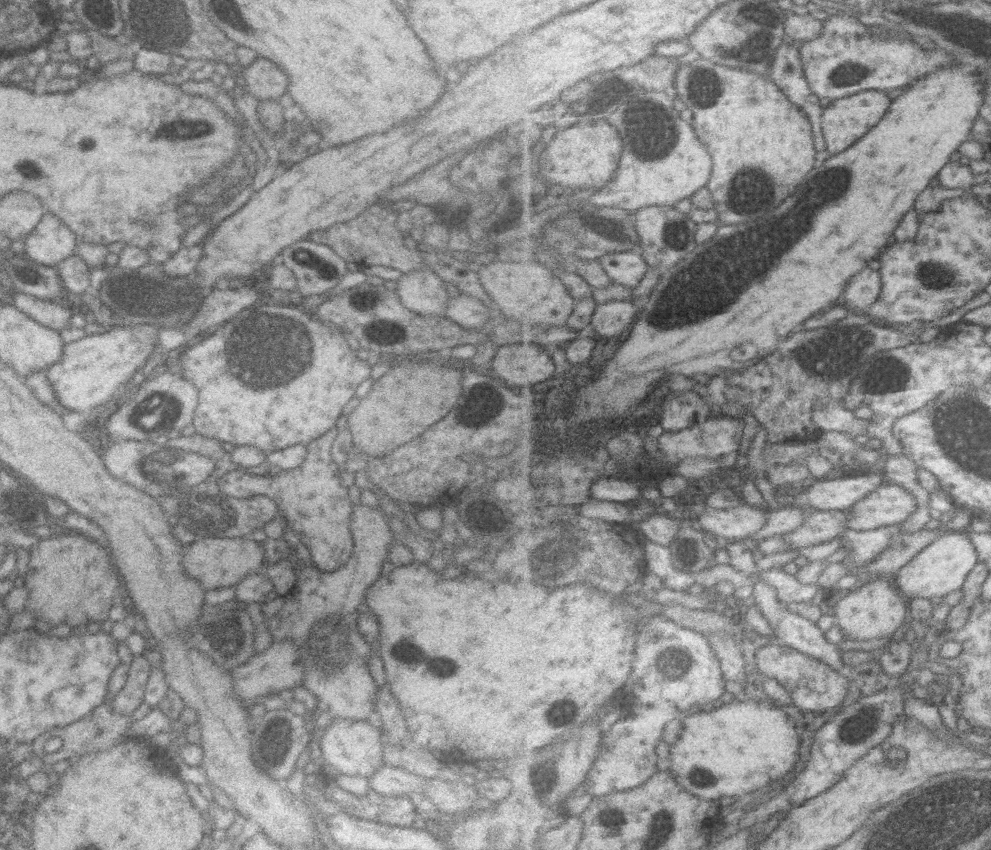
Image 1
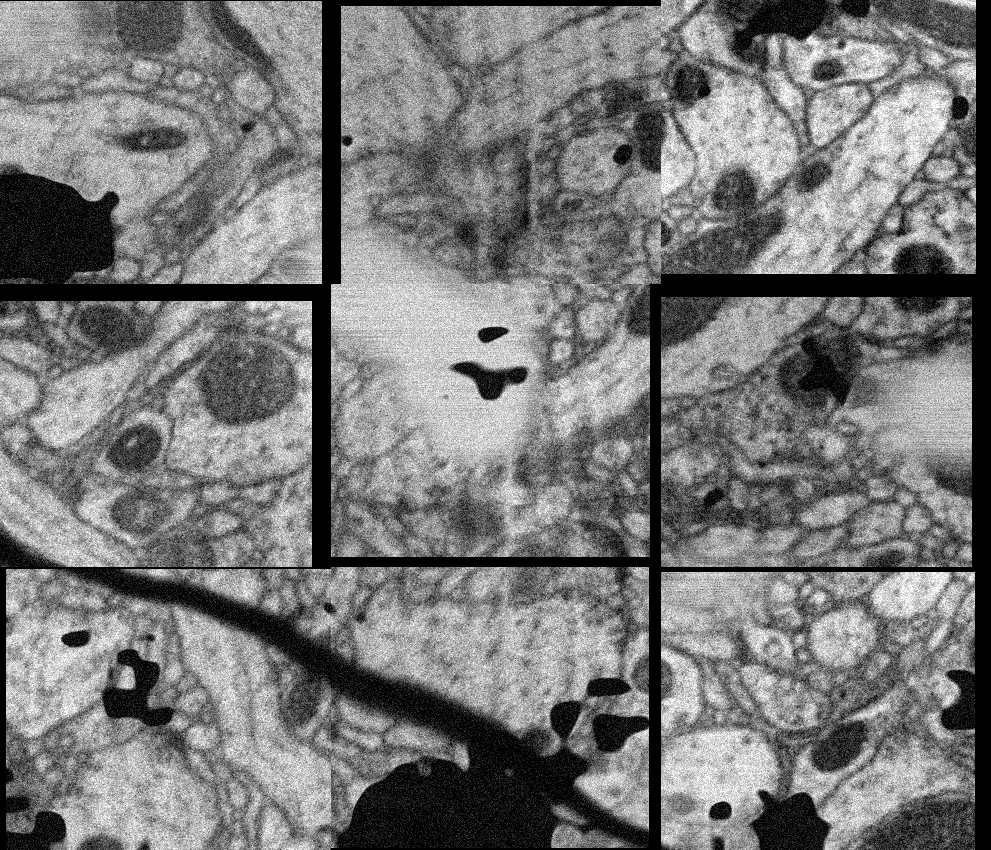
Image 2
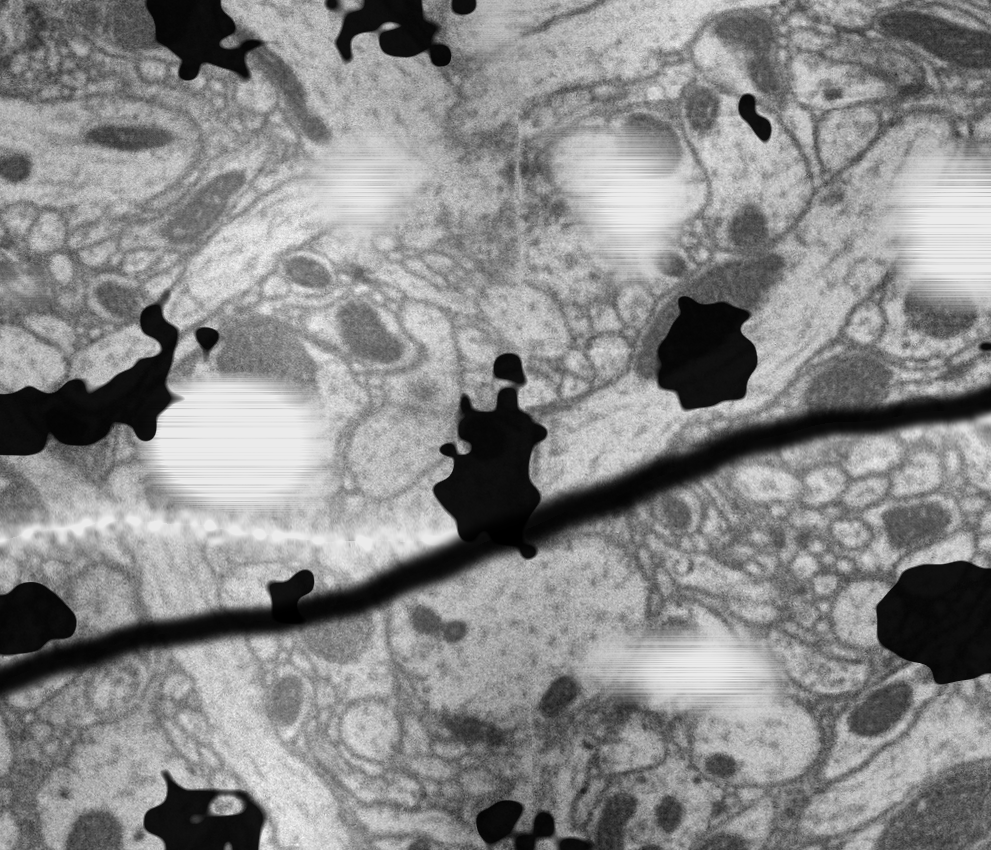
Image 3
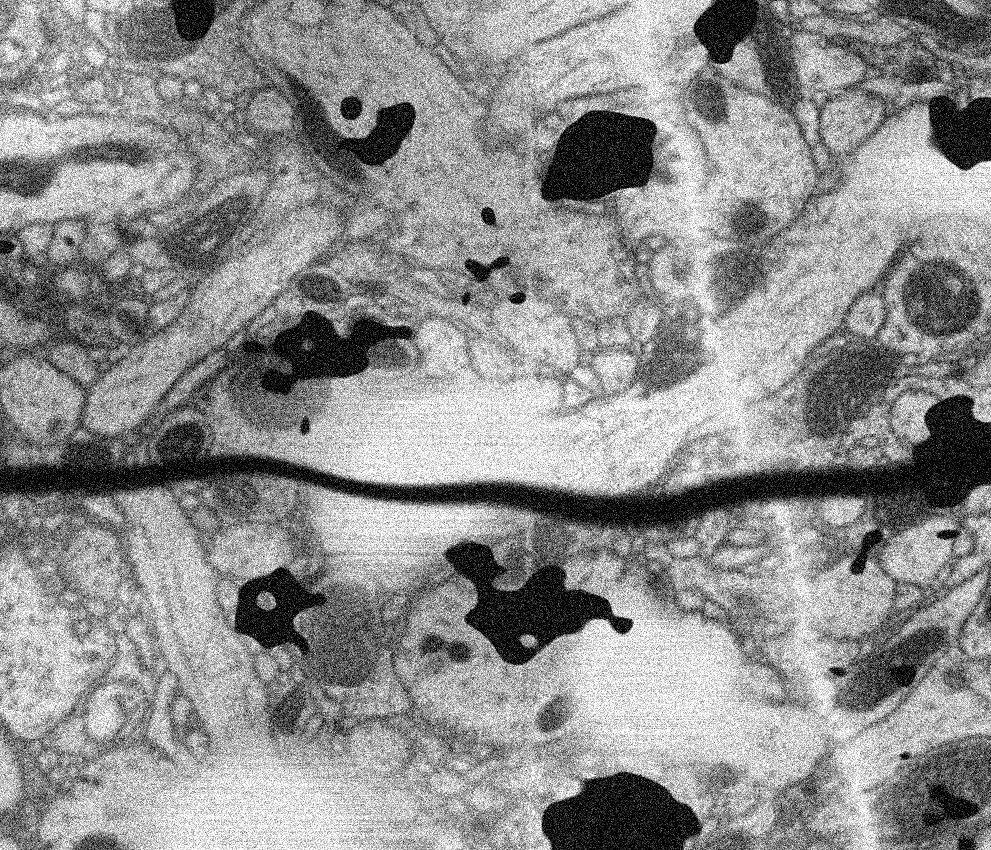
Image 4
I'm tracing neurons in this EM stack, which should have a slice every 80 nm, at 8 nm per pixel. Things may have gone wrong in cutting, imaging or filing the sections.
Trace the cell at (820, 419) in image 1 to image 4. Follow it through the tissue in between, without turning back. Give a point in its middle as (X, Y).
(862, 459)

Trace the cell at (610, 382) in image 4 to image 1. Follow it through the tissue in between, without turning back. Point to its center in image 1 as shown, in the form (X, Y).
(611, 320)

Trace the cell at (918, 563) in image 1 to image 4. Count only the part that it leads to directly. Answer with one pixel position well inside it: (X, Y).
(916, 557)

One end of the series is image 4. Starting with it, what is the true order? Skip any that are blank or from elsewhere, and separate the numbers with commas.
4, 3, 2, 1

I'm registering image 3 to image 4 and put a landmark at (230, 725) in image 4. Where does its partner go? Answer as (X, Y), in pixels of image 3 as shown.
(229, 705)

